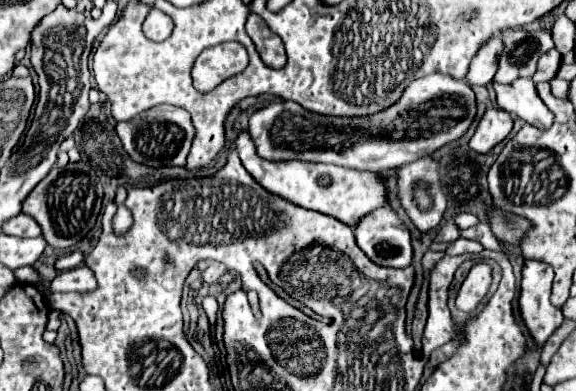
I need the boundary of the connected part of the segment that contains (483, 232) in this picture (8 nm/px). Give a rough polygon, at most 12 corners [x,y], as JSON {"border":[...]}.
{"border":[[485,222],[461,230],[461,236],[475,238],[486,249],[504,251]]}

